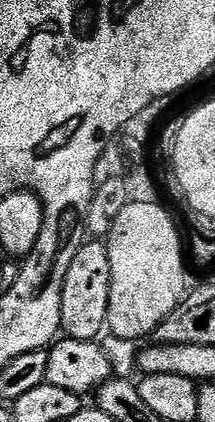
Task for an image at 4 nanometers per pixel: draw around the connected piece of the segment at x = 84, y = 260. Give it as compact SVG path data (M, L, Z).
M101 241L82 242L75 253L71 265L67 269L67 277L63 281L63 305L61 306L61 329L71 339L98 338L97 334L106 330L109 321L109 302L111 301L111 257L108 246Z

